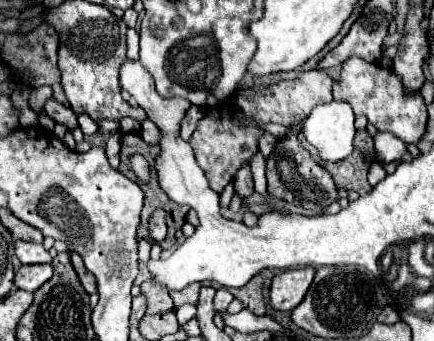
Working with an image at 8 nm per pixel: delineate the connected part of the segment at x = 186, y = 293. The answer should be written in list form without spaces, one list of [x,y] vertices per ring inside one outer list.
[[[192,284],[180,292],[176,292],[172,298],[174,298],[174,308],[178,310],[182,304],[198,304],[198,292],[200,292],[200,284]]]

